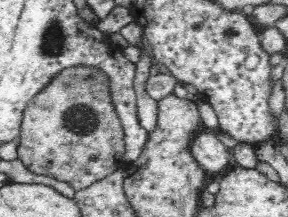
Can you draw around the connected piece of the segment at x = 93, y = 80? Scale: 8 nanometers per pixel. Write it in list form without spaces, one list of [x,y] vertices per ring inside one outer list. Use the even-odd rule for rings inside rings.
[[[95,68],[62,70],[24,111],[16,153],[34,174],[54,177],[74,190],[106,178],[124,164],[123,128],[112,101],[107,78]]]

